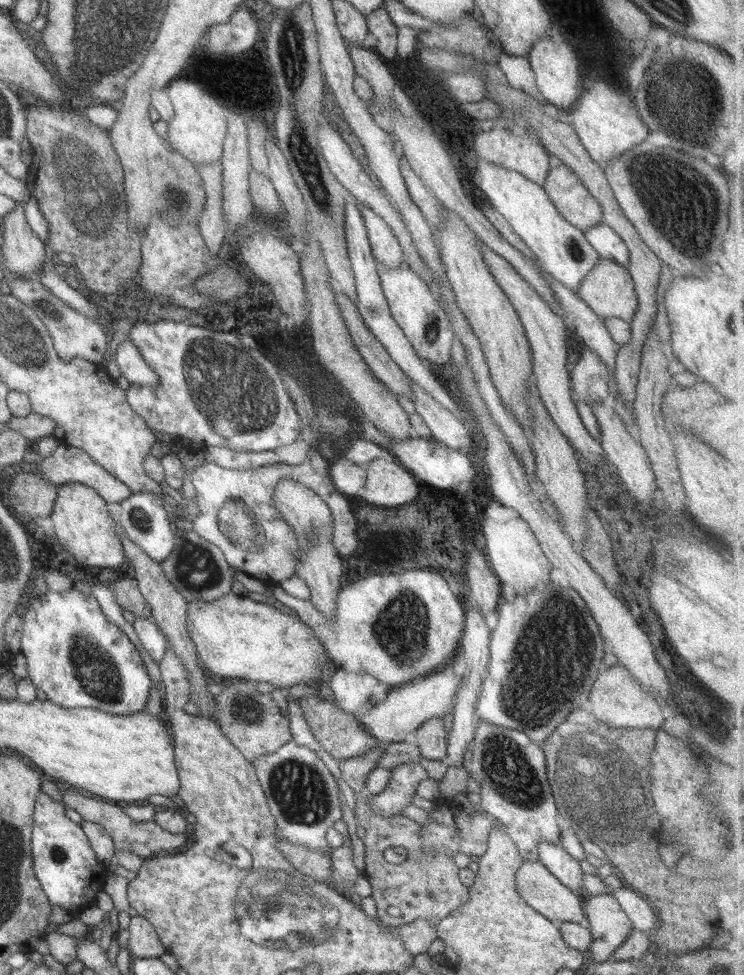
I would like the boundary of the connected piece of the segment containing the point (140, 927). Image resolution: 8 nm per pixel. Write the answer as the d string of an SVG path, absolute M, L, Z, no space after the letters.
M134 916L128 927L130 937L129 949L132 954L142 958L159 958L166 953L166 947L160 941L158 933L146 918Z

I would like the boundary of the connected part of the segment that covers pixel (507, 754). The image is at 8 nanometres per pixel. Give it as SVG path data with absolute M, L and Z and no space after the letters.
M481 719L471 749L472 777L482 790L477 807L483 808L502 823L524 861L537 862L541 843L561 844L561 830L556 820L558 808L546 780L545 752L524 732L496 726Z

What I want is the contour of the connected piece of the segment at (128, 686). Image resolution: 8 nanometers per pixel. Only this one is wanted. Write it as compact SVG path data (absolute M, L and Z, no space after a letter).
M74 588L60 593L48 590L44 596L42 595L40 598L36 598L32 604L28 605L26 612L22 614L21 618L24 620L24 623L22 623L20 645L22 647L21 653L26 656L28 678L30 678L30 682L32 682L38 690L42 690L42 692L46 694L46 698L50 700L50 702L64 708L95 708L96 710L110 713L111 715L130 715L146 708L152 680L142 662L140 653L136 650L136 646L130 642L130 638L117 625L110 623L108 619L106 619L94 595L86 595L82 592L78 592L78 590L74 590Z

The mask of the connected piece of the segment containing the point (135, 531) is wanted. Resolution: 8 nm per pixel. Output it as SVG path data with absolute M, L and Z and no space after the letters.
M148 492L133 493L115 508L115 517L126 536L138 544L150 558L161 562L174 551L175 527L168 520L164 503L155 494Z

